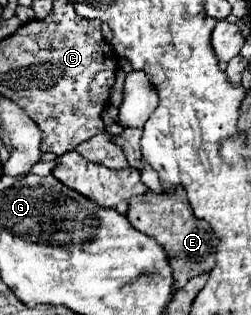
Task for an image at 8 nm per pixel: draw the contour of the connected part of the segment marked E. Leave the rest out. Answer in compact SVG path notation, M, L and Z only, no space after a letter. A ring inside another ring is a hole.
M177 189L173 195L167 195L167 193L155 195L155 193L147 191L145 195L129 199L127 219L141 233L155 237L161 243L161 247L165 249L169 265L173 269L173 279L175 279L173 289L181 289L189 279L209 273L213 269L215 249L217 249L219 239L215 237L209 223L205 223L193 215L183 189Z

